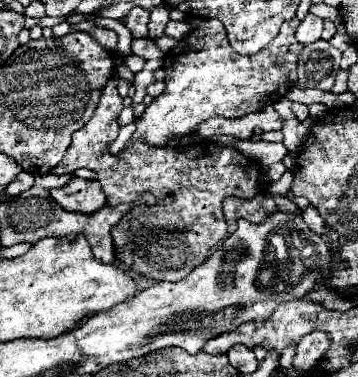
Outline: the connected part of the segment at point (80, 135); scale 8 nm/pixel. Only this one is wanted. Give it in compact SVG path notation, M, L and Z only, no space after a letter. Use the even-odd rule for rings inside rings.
M113 77L103 89L93 117L83 129L73 133L71 147L51 173L67 175L79 167L95 171L109 205L131 205L125 217L111 229L117 259L125 263L127 269L147 279L179 281L207 259L209 249L217 247L229 235L223 217L223 199L253 199L261 191L265 171L257 161L245 157L233 145L219 145L203 139L189 147L155 147L135 141L131 149L111 155L107 145L117 139L121 109L123 99L117 93L117 77ZM147 191L155 197L153 205L143 205L143 201L139 201Z

